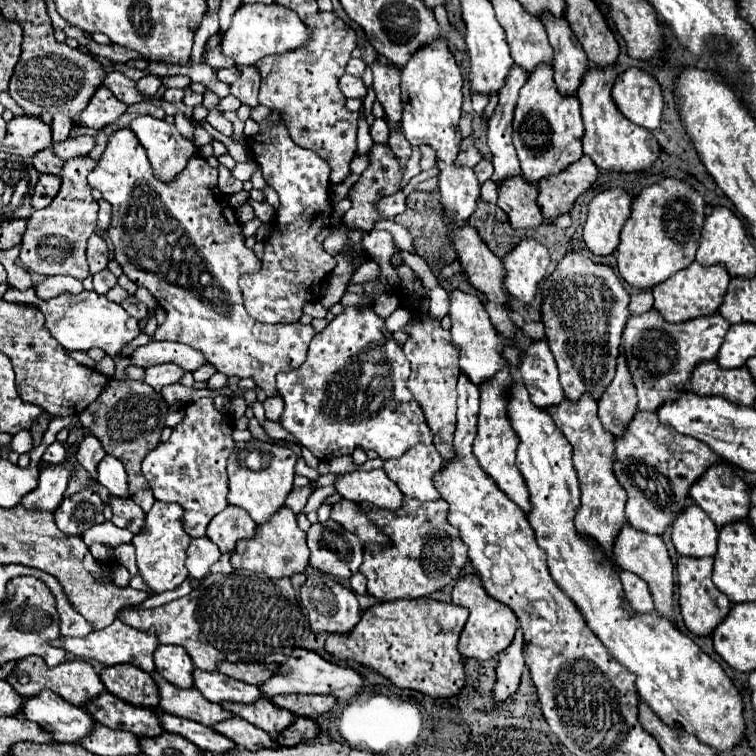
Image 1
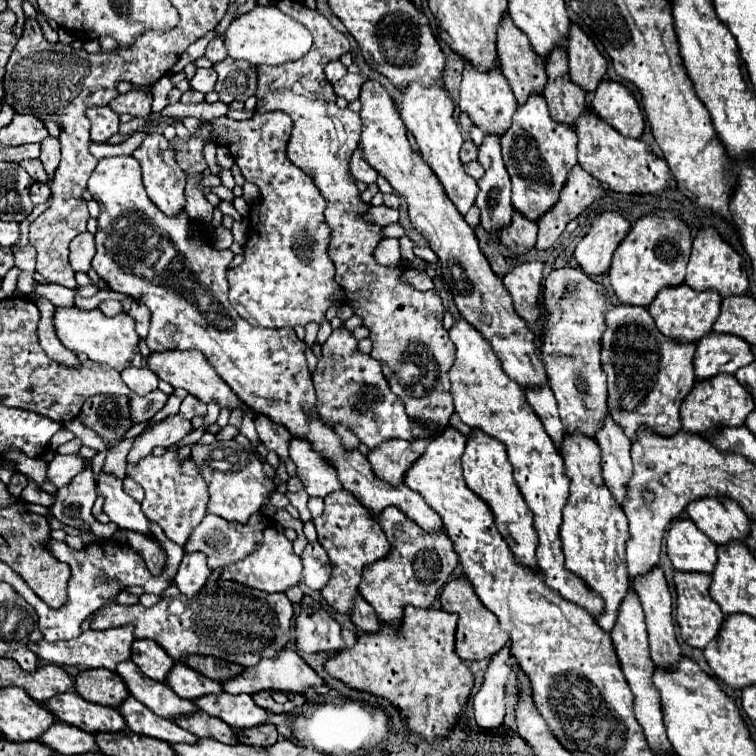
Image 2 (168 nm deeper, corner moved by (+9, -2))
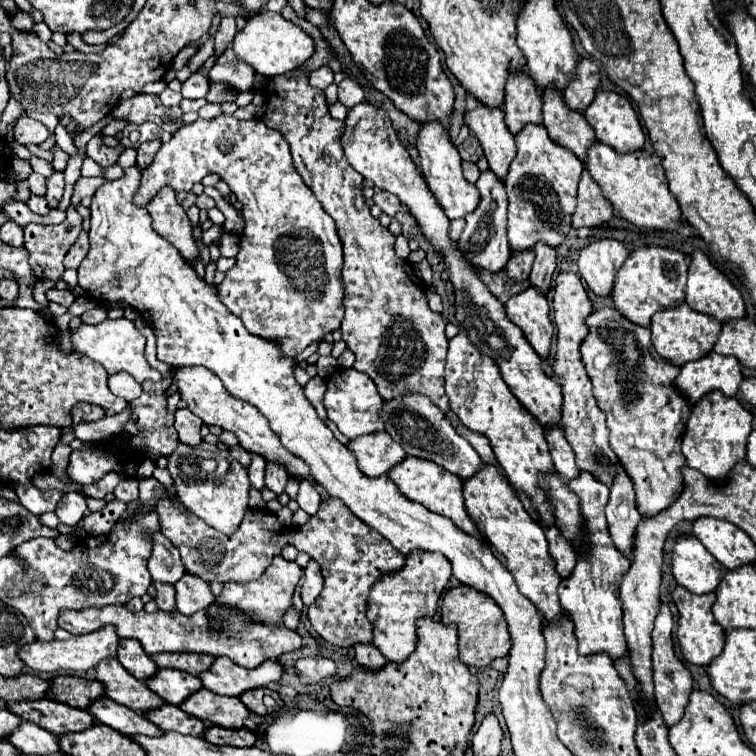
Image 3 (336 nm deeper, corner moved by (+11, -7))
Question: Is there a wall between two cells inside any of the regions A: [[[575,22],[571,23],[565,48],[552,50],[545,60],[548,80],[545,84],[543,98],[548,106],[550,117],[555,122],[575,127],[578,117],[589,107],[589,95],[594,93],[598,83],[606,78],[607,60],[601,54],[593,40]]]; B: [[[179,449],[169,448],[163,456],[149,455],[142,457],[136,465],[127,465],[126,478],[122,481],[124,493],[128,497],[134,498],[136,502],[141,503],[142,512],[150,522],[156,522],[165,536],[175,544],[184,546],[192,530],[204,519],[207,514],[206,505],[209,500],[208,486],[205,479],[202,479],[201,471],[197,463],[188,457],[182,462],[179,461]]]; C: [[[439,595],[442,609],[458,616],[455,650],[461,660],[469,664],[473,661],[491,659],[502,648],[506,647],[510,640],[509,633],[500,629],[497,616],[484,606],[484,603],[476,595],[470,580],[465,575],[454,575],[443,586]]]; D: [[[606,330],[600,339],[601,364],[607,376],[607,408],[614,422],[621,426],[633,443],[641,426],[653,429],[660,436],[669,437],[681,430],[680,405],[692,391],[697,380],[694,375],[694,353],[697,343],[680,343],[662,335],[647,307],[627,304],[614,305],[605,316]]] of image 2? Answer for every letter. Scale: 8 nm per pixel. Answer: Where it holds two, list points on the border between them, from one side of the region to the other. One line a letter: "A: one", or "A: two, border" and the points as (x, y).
A: two, border (565, 48), (569, 77), (589, 94)
B: two, border (127, 476), (131, 477), (142, 488), (143, 497), (141, 503)
C: one
D: one

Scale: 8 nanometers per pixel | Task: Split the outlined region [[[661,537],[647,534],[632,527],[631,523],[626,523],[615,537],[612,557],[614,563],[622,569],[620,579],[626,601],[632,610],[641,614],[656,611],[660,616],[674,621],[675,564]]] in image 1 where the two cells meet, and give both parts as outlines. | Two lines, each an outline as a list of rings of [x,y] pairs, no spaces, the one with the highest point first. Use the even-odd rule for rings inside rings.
[[[626,523],[619,535],[615,537],[612,557],[619,569],[633,572],[637,577],[641,577],[647,582],[649,591],[653,595],[654,611],[659,612],[660,616],[665,616],[665,618],[674,621],[675,564],[672,562],[666,544],[661,537],[661,535],[647,534],[647,532],[632,527],[631,523]]]
[[[622,570],[620,579],[626,601],[633,611],[641,614],[654,611],[653,595],[643,578],[637,577],[633,572]]]

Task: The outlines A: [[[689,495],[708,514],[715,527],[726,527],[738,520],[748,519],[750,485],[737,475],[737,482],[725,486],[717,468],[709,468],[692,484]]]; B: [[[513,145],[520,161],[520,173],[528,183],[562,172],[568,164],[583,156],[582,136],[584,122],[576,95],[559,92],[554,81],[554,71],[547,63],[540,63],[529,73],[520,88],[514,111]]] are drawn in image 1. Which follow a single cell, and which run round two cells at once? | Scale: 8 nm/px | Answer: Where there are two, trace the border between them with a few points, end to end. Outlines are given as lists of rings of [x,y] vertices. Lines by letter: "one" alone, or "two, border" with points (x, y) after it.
A: one
B: one

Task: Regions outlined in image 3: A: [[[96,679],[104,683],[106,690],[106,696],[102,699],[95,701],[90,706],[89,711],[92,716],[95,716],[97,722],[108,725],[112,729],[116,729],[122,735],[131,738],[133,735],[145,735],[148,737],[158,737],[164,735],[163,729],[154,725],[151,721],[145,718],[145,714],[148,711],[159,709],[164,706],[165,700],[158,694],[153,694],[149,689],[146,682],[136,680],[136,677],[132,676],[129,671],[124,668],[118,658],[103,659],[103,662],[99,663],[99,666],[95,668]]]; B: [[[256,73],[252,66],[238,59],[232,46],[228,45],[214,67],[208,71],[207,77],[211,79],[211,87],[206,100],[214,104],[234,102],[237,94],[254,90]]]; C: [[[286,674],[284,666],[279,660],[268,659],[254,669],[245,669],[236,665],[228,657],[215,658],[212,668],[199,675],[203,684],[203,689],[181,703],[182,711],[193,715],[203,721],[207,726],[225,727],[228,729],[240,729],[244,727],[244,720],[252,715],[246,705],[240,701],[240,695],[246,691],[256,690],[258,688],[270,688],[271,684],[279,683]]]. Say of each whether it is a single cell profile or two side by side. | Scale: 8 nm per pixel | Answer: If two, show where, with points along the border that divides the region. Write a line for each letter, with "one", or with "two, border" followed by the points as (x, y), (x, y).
A: two, border (105, 697), (109, 696), (114, 701), (144, 714)
B: two, border (211, 82), (222, 81), (236, 94)
C: two, border (203, 688), (205, 687), (215, 694), (238, 697)

